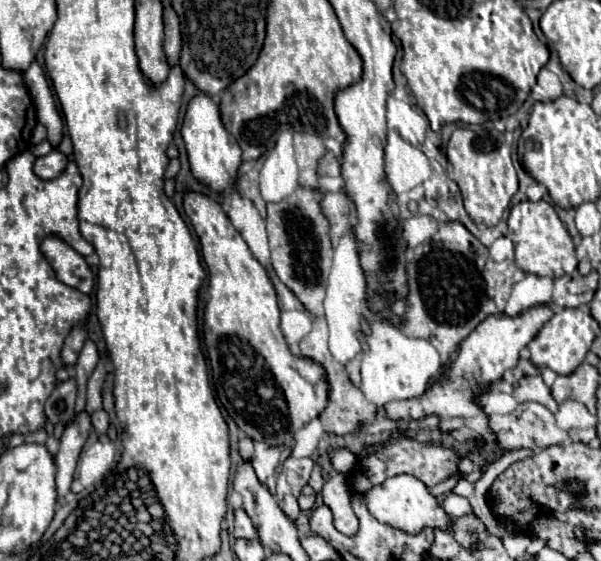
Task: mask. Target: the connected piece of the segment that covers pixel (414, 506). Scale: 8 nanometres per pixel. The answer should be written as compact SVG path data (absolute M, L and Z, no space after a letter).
M396 475L396 477L386 479L382 485L374 487L366 495L366 499L368 499L368 511L380 523L386 523L386 525L390 525L394 529L400 529L404 533L418 535L426 527L448 531L450 517L446 515L446 511L442 509L442 505L436 501L436 497L428 491L428 487L420 479L416 479L412 475Z

